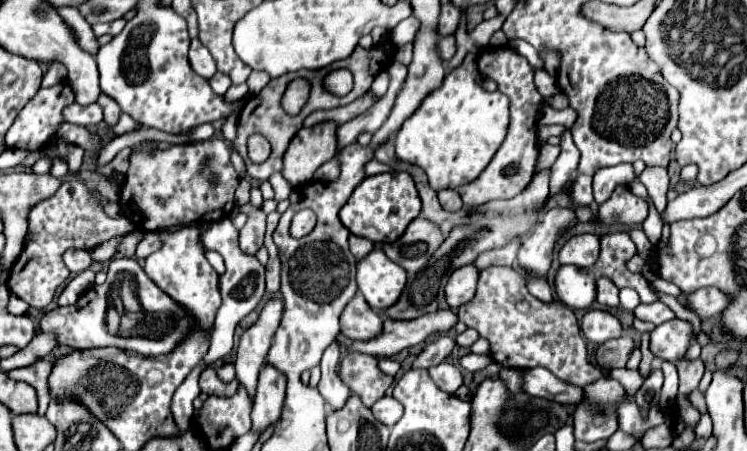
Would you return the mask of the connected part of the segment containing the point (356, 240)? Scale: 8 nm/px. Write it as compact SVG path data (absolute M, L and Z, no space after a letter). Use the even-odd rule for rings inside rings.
M355 234L349 236L349 246L351 246L351 254L353 254L357 260L361 260L363 256L367 256L367 254L375 248L375 244L373 244L371 240L361 238L361 236L355 236Z

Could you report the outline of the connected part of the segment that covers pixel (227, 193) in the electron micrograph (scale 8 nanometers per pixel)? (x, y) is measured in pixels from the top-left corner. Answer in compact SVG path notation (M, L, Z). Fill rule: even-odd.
M211 138L203 142L183 144L183 146L169 146L169 148L157 148L153 152L131 152L131 164L125 174L125 180L121 184L121 210L123 214L133 220L141 230L155 232L169 226L185 224L185 222L217 222L231 214L235 206L235 188L239 186L239 176L231 164L231 150L225 140ZM211 174L219 176L219 184L211 184Z

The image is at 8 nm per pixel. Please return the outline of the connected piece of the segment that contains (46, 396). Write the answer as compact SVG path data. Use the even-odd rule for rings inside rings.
M39 360L35 362L33 366L27 366L27 368L19 368L19 370L11 370L7 376L9 378L15 378L15 380L25 380L25 382L31 382L31 386L37 390L39 394L39 416L45 414L47 406L49 406L49 400L51 400L51 394L49 394L49 372L51 372L51 360Z

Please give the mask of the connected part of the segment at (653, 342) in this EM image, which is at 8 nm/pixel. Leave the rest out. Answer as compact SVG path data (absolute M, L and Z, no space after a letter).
M679 318L665 322L657 326L651 332L649 340L649 350L653 356L667 360L667 362L677 362L679 358L685 356L691 340L691 326Z

